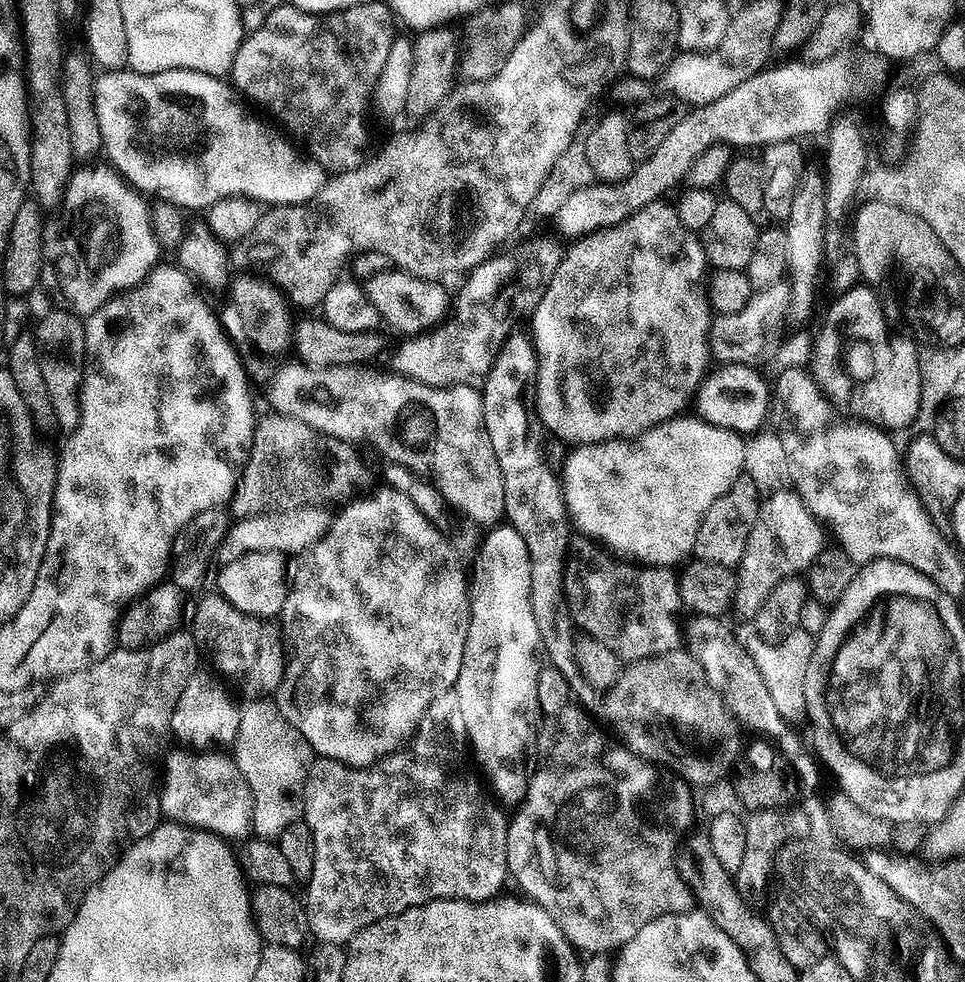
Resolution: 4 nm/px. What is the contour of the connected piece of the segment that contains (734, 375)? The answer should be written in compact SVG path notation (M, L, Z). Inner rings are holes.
M720 364L714 368L699 381L700 389L694 392L694 408L696 404L695 411L700 419L741 434L761 431L765 427L764 419L768 416L769 383L767 386L755 372L757 369L750 364Z

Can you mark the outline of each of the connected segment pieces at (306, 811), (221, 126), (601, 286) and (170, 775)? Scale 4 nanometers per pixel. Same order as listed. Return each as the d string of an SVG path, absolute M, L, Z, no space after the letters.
M454 690L438 694L438 698L434 698L434 702L430 702L419 726L407 743L399 750L389 752L387 756L377 760L374 764L367 767L353 767L341 760L313 759L308 770L308 779L304 782L302 819L310 826L310 830L314 834L314 870L311 879L306 882L306 888L308 888L306 907L308 909L308 931L313 937L317 936L315 938L317 941L325 944L343 945L366 925L398 914L407 908L413 908L419 904L429 904L431 900L475 900L479 902L501 895L503 888L500 887L504 884L504 875L510 872L508 863L509 817L499 803L488 804L489 793L478 772L478 777L476 777L475 771L477 772L477 769L474 767L474 760L470 755L466 718L462 718L462 702Z
M121 66L115 70L101 71L95 77L92 90L98 126L104 139L103 155L108 155L105 157L112 167L141 191L160 192L168 188L166 198L182 210L204 210L218 199L241 196L243 192L247 199L264 206L304 204L315 195L317 165L311 159L308 161L296 156L295 150L274 129L255 120L240 105L239 98L232 93L226 81L208 72L199 72L196 68L131 72L127 66Z
M657 202L655 204L647 204L642 206L640 210L633 213L632 216L627 216L624 220L617 224L611 224L608 227L598 228L593 232L586 232L583 236L573 239L572 244L563 253L561 264L554 274L549 278L547 284L543 285L542 291L539 293L540 301L536 304L536 309L532 312L532 328L530 327L530 335L532 337L532 345L536 348L536 413L540 415L541 425L549 433L552 432L560 440L565 440L568 446L575 446L577 444L600 444L603 440L618 440L621 438L631 438L639 436L646 428L652 428L655 424L660 424L663 420L670 420L673 416L679 416L685 411L684 408L689 407L690 404L690 388L684 385L684 375L689 372L690 375L699 377L701 373L709 367L708 360L710 361L710 349L708 346L708 329L710 327L710 309L708 306L708 289L706 287L706 257L704 254L704 245L701 237L695 232L690 232L682 226L682 222L678 218L675 207L668 202Z
M220 750L184 751L188 752L167 753L160 790L161 813L169 821L202 828L232 842L247 837L253 831L253 794L246 784L244 786L235 759L228 754L223 756Z

